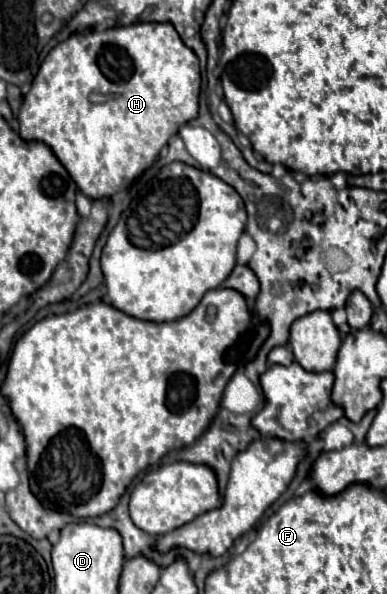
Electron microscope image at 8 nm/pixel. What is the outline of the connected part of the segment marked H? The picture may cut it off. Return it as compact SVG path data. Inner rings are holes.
M143 22L143 24L115 26L115 28L107 28L107 30L101 30L101 32L95 32L95 30L75 32L65 42L59 42L47 54L43 64L39 66L39 72L33 80L33 86L31 86L29 94L25 94L23 106L19 110L19 124L21 124L19 134L21 134L23 140L37 140L37 142L43 142L45 146L49 146L51 152L57 156L57 160L67 168L71 178L77 182L77 186L83 194L87 194L89 198L109 198L115 192L119 192L121 188L125 188L133 178L137 178L157 158L161 148L167 144L167 140L171 136L177 134L181 124L185 124L185 122L189 122L197 116L199 84L201 84L199 58L195 56L195 52L189 46L183 44L177 30L167 22L163 22L163 24L161 22Z

